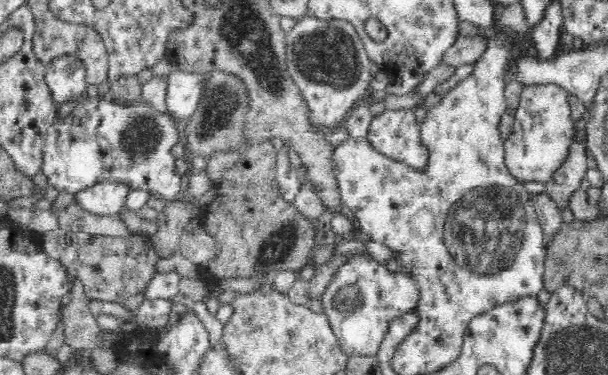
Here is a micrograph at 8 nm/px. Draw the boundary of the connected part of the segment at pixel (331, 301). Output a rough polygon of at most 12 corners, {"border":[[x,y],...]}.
{"border":[[365,251],[322,293],[349,357],[377,355],[419,292]]}

